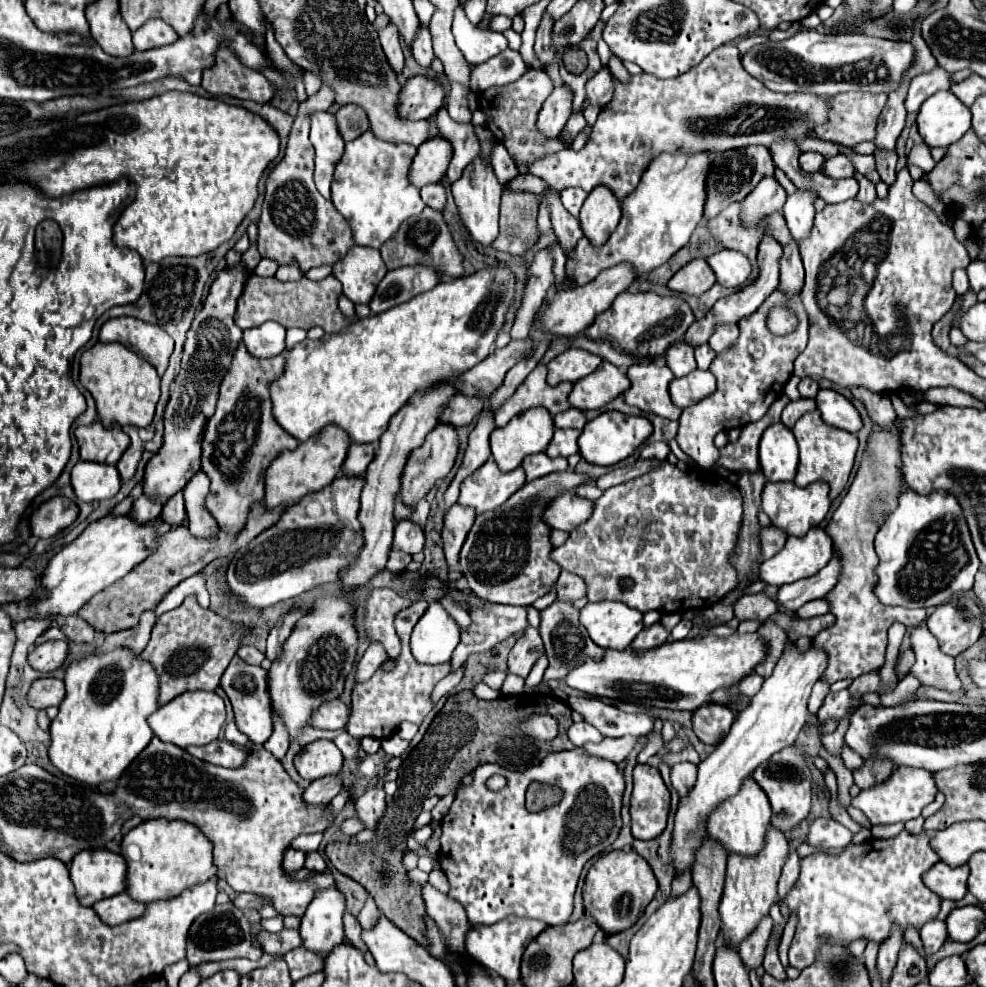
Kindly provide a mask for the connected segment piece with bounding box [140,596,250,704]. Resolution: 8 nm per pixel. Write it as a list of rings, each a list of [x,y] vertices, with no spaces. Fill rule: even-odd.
[[[188,596],[182,606],[162,614],[152,628],[148,646],[140,654],[140,658],[148,660],[160,676],[160,704],[170,702],[188,690],[214,690],[248,634],[250,628],[246,624],[230,622],[210,608],[202,608],[196,602],[196,596]]]

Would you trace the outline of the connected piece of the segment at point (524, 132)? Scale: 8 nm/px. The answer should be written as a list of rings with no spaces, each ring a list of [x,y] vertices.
[[[528,70],[520,80],[506,84],[506,86],[492,86],[484,92],[478,92],[478,106],[486,114],[486,128],[494,134],[496,140],[500,140],[508,154],[514,158],[516,168],[520,174],[528,174],[530,162],[534,158],[544,158],[546,154],[560,152],[570,146],[570,140],[564,138],[564,134],[558,134],[554,138],[538,138],[538,110],[542,108],[544,100],[554,90],[552,78],[544,70]]]

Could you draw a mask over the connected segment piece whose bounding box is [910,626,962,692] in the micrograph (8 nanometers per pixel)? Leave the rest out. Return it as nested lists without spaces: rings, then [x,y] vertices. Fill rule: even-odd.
[[[916,626],[910,630],[910,644],[916,652],[916,664],[910,674],[916,676],[922,684],[940,688],[940,690],[960,690],[962,682],[954,672],[954,658],[942,654],[938,640],[926,626]]]

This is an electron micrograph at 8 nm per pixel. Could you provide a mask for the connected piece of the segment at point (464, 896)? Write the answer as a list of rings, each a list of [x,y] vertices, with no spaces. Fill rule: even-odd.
[[[574,748],[574,750],[566,750],[566,752],[554,752],[554,754],[548,754],[538,766],[532,766],[530,770],[524,770],[524,772],[513,772],[513,770],[506,769],[498,763],[484,763],[478,764],[472,772],[472,784],[460,784],[458,790],[456,790],[456,798],[448,810],[448,814],[442,818],[442,854],[440,856],[440,862],[442,862],[442,870],[444,874],[448,876],[448,882],[450,882],[450,896],[454,900],[458,900],[464,908],[466,908],[466,914],[468,914],[468,920],[470,924],[496,924],[500,920],[504,920],[506,916],[522,916],[522,918],[534,918],[534,920],[542,920],[546,922],[548,926],[556,926],[556,924],[564,924],[568,922],[570,914],[572,914],[572,900],[574,900],[574,890],[576,890],[576,884],[578,884],[578,878],[580,878],[580,872],[584,868],[584,864],[596,856],[596,854],[602,854],[604,850],[610,848],[612,840],[618,838],[618,832],[622,828],[622,820],[620,820],[620,808],[622,808],[622,794],[624,794],[624,788],[626,788],[626,778],[624,778],[624,770],[618,768],[618,764],[614,762],[606,762],[604,758],[590,758],[588,754],[582,754],[580,748]],[[496,774],[502,775],[506,778],[506,786],[500,788],[500,790],[490,790],[486,786],[488,778]],[[534,780],[540,780],[540,782],[558,782],[558,786],[564,790],[564,798],[548,808],[548,810],[542,810],[538,814],[532,814],[526,810],[524,806],[524,794],[526,794],[526,788],[530,786],[530,782]]]

